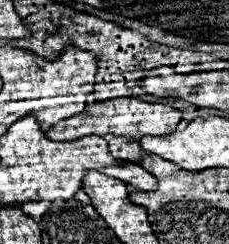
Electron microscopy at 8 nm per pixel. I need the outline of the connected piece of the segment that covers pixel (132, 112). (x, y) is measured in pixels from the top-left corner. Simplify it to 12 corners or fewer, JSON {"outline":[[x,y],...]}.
{"outline":[[136,97],[92,105],[50,127],[52,141],[176,131],[182,113]]}

